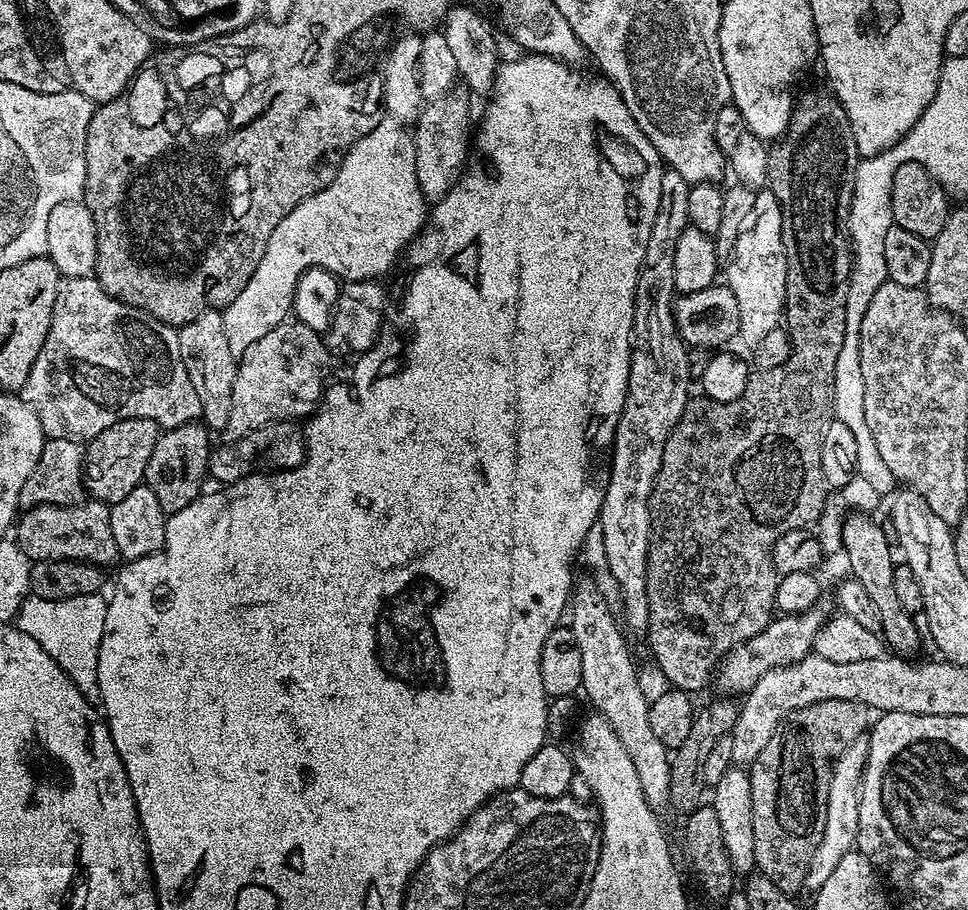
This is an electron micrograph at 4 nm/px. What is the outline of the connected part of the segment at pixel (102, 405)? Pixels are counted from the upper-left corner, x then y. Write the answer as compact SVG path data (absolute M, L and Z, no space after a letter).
M95 275L65 276L58 282L58 298L54 298L52 321L50 330L46 334L46 342L42 342L42 350L38 350L38 356L34 358L34 364L30 366L30 376L26 378L26 386L20 388L18 395L24 403L30 406L30 410L34 410L34 414L38 414L38 422L42 422L42 430L49 440L70 438L87 442L93 440L98 434L102 434L102 430L114 426L114 422L130 418L150 418L154 423L159 424L161 429L167 430L183 424L191 424L202 417L202 402L198 402L194 382L190 382L190 374L186 374L186 366L182 362L179 331L173 325L164 324L158 318L106 294L106 290L102 290Z

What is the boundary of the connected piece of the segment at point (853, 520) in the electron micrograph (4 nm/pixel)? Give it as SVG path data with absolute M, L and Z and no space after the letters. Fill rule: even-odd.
M858 511L845 515L842 552L843 555L848 555L848 568L852 571L849 572L851 579L862 582L862 587L866 589L866 594L870 594L874 606L878 606L879 635L885 645L895 655L912 658L920 648L920 632L916 629L915 622L912 621L915 620L913 613L902 608L901 603L898 602L897 592L894 590L896 564L894 559L892 560L893 545L890 543L889 533L887 531L884 533L872 519L871 515ZM888 540L890 545L888 545Z

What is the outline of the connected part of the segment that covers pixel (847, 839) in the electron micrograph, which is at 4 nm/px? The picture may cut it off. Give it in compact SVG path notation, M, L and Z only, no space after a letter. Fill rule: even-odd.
M862 734L836 759L830 778L830 794L826 798L826 826L822 830L822 842L812 852L808 872L804 876L804 888L815 890L823 886L826 878L834 874L834 866L842 862L846 853L856 848L858 838L858 806L860 805L860 782L869 756L869 738Z

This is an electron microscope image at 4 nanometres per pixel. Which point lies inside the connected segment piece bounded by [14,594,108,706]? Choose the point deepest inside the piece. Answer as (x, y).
(70, 630)

